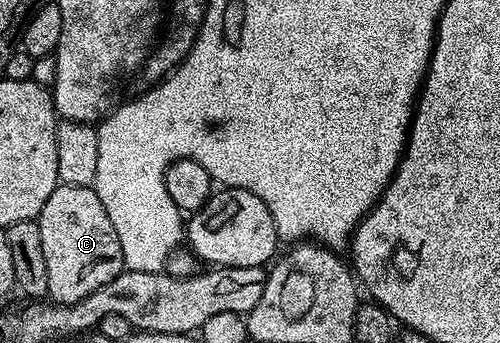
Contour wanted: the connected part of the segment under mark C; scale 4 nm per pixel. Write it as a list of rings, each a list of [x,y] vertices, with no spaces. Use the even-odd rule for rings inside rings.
[[[58,183],[57,188],[47,198],[41,215],[36,219],[43,238],[43,259],[47,262],[48,299],[55,304],[74,304],[79,298],[87,298],[87,294],[95,294],[99,286],[107,286],[111,278],[126,271],[123,262],[123,246],[119,246],[119,234],[115,234],[115,226],[107,210],[103,210],[103,202],[99,202],[99,194],[92,187],[67,186]]]

